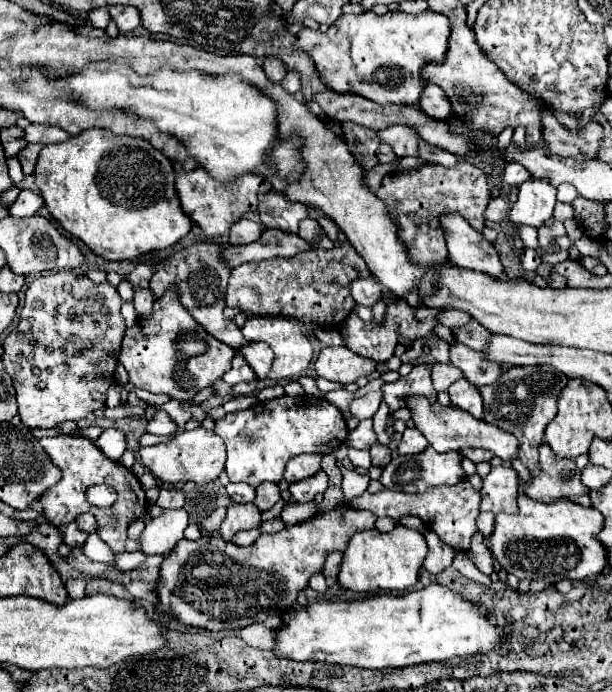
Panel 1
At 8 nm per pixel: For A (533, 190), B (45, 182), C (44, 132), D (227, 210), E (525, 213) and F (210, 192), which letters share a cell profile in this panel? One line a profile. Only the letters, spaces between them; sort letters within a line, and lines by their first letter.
A E
B
C
D F

